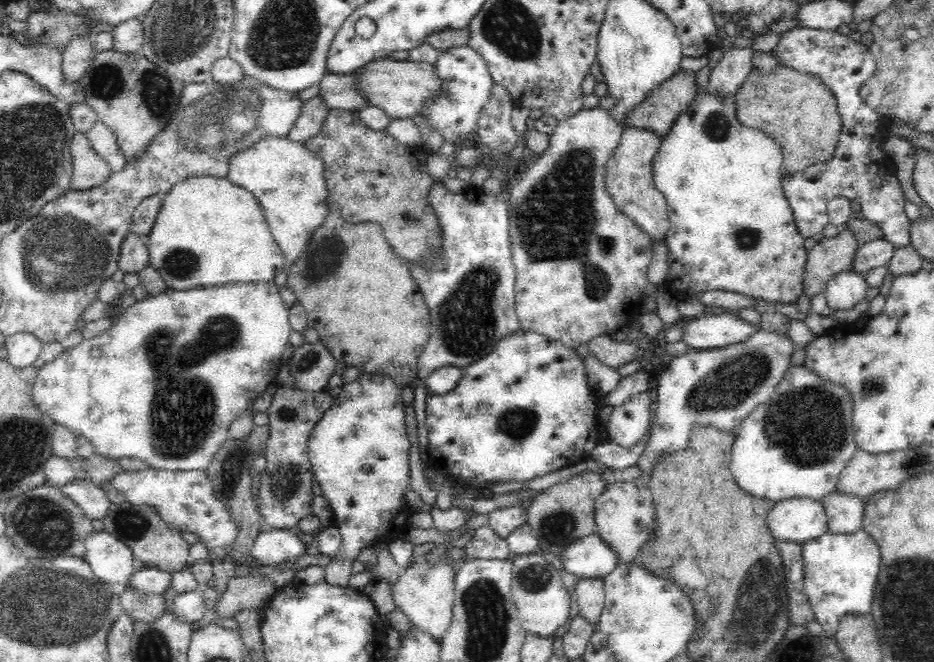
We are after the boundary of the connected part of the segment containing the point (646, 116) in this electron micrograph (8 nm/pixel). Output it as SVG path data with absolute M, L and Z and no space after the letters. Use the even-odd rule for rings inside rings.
M679 70L674 76L656 85L632 112L624 126L644 127L666 136L675 120L689 108L697 96L696 73Z

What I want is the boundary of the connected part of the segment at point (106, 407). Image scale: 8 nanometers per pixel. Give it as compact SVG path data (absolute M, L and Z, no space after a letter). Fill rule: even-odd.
M274 281L265 283L229 282L224 286L216 285L206 288L170 289L157 295L149 295L145 300L136 302L124 310L120 320L98 336L84 339L82 344L74 348L65 349L53 361L44 363L37 369L36 378L33 380L33 401L37 407L52 419L55 424L66 427L76 435L86 437L93 445L95 453L108 460L118 458L138 458L147 465L158 470L192 471L205 470L212 459L219 453L222 446L228 442L230 424L260 397L274 380L274 366L282 360L282 353L289 345L288 335L291 330L289 324L289 307L284 303L279 293L279 287Z

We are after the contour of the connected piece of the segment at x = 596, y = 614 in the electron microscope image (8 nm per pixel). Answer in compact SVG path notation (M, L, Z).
M579 577L573 596L574 611L588 623L598 626L605 604L603 579L596 577Z

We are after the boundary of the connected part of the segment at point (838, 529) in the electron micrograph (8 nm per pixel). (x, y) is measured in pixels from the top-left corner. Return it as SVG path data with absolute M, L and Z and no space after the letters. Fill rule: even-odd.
M834 488L823 498L828 517L828 530L832 533L852 533L863 524L865 501Z

